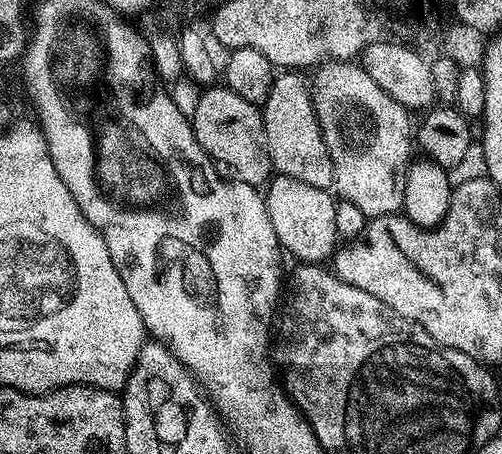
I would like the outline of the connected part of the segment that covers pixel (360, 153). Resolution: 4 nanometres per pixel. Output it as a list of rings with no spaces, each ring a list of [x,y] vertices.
[[[333,62],[322,67],[321,82],[313,88],[313,107],[317,111],[317,121],[321,126],[323,140],[333,163],[333,188],[336,195],[349,200],[367,218],[374,216],[392,216],[403,209],[405,179],[409,173],[411,155],[410,113],[399,103],[392,100],[383,89],[365,73],[361,66],[353,62]]]

